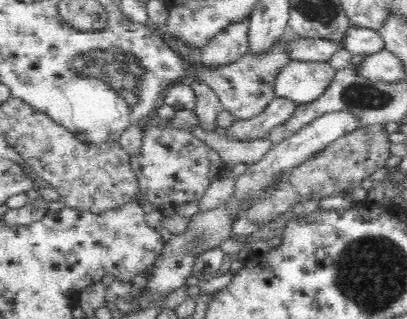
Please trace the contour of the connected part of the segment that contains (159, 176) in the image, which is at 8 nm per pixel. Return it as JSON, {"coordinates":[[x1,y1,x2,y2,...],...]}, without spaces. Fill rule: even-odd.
{"coordinates":[[148,122,144,125,142,149,140,153,131,156,131,166,138,176,140,191,147,195,146,200,154,205,155,209,175,207,179,203,202,200,211,183,217,179,219,171,225,163,219,156,218,150,206,145,201,139,188,131,177,129,160,129]]}

